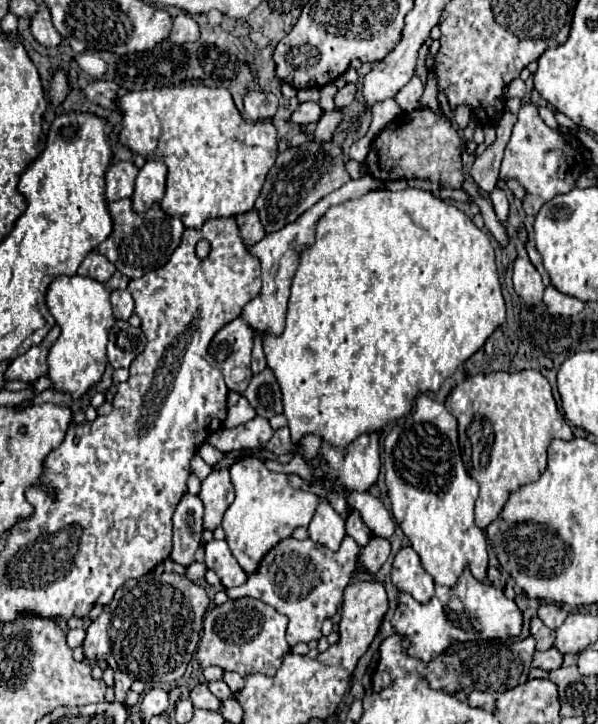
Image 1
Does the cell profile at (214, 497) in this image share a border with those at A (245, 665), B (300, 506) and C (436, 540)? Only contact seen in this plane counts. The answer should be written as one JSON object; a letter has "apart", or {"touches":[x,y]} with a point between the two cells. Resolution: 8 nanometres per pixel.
{"A":"apart","B":{"touches":[234,496]},"C":"apart"}

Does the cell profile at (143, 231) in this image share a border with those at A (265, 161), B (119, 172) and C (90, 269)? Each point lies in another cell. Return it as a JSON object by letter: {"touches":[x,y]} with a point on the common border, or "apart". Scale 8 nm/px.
{"A":{"touches":[171,218]},"B":{"touches":[119,199]},"C":{"touches":[106,258]}}

